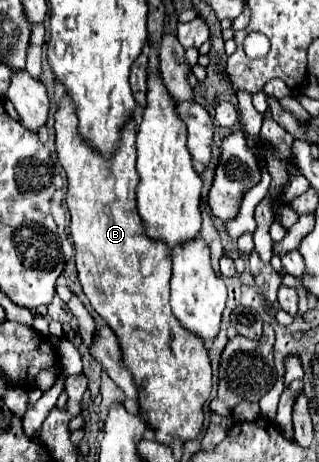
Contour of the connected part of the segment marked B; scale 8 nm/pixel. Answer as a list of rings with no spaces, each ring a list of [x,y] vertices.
[[[64,94],[62,96],[62,104],[56,112],[56,152],[58,152],[58,160],[68,176],[68,210],[70,210],[70,234],[74,238],[74,248],[76,248],[76,268],[78,268],[78,280],[84,288],[84,294],[86,298],[90,300],[90,306],[106,320],[106,324],[112,328],[112,332],[118,336],[118,344],[120,344],[120,350],[122,350],[122,362],[124,366],[128,368],[128,372],[132,374],[134,382],[138,384],[138,404],[140,404],[140,414],[142,418],[146,420],[148,428],[154,430],[154,440],[164,444],[164,446],[174,446],[174,442],[188,442],[188,440],[194,440],[200,436],[202,432],[202,424],[204,424],[204,402],[208,400],[210,396],[210,390],[212,390],[212,370],[210,370],[210,360],[208,360],[208,350],[204,348],[204,342],[200,342],[200,338],[192,336],[190,332],[186,332],[180,322],[174,318],[172,314],[171,306],[168,304],[170,300],[170,278],[172,274],[172,258],[170,258],[170,250],[166,248],[162,242],[154,242],[150,240],[146,234],[144,234],[144,228],[142,228],[142,220],[138,216],[138,210],[136,210],[136,186],[138,186],[138,174],[136,174],[136,132],[134,132],[134,120],[128,122],[128,126],[124,128],[122,132],[122,142],[120,142],[120,148],[118,152],[114,154],[112,160],[104,160],[98,156],[98,152],[94,152],[92,148],[88,148],[86,144],[82,144],[82,140],[78,138],[78,132],[76,132],[76,114],[74,114],[74,104],[72,100]]]

